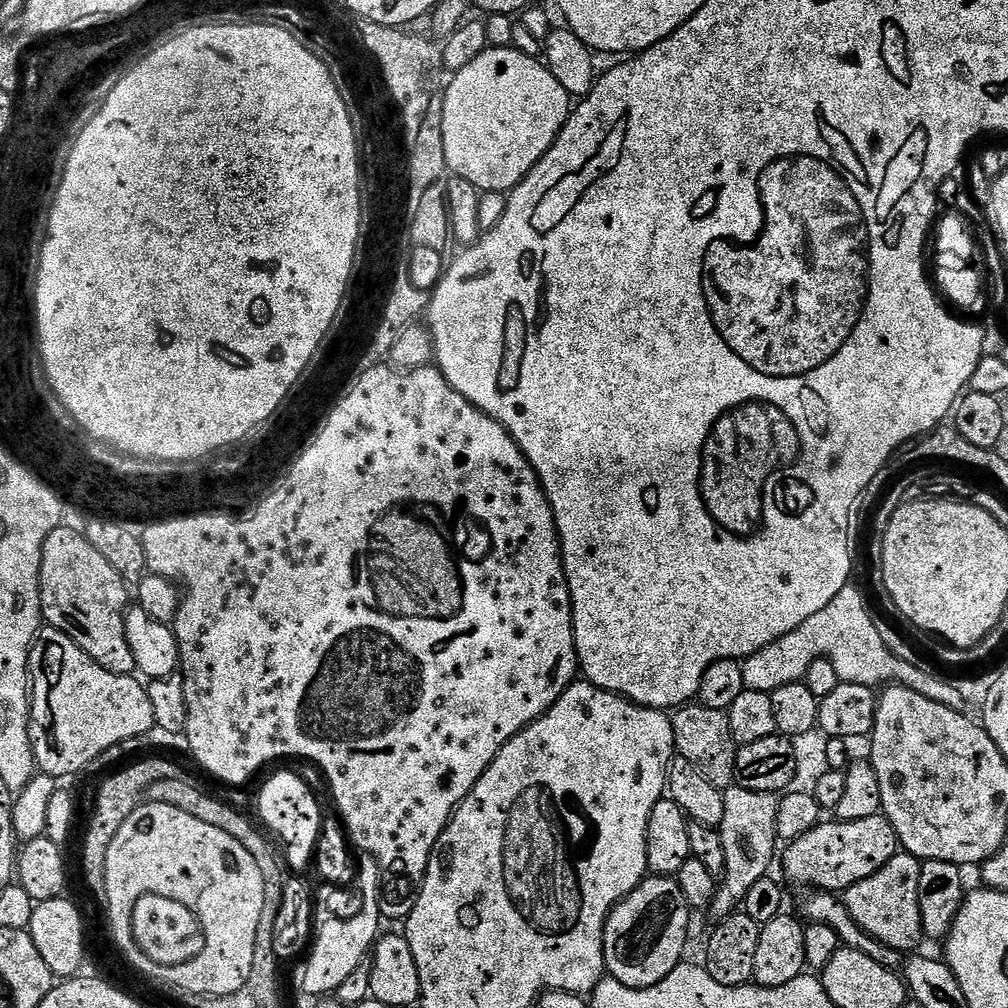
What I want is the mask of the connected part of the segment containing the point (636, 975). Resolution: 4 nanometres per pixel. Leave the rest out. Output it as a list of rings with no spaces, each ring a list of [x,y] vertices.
[[[645,876],[629,896],[615,904],[604,923],[604,967],[607,975],[631,988],[649,988],[662,982],[662,978],[666,978],[666,974],[685,959],[688,915],[688,903],[673,877]]]

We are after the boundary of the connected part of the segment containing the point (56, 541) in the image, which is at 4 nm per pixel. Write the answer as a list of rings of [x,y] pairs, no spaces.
[[[61,526],[44,539],[40,559],[40,610],[47,627],[69,636],[98,666],[123,676],[136,672],[124,625],[124,613],[129,607],[129,585],[77,529],[75,532]]]

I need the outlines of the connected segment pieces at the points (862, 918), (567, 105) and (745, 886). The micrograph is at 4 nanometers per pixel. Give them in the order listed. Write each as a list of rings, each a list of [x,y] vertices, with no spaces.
[[[897,851],[896,856],[890,858],[886,866],[882,866],[882,870],[870,874],[870,878],[862,878],[862,882],[850,886],[842,896],[842,902],[850,918],[858,922],[862,931],[902,954],[919,949],[916,947],[919,946],[920,940],[925,939],[918,902],[921,863],[919,858],[912,856],[909,852]]]
[[[488,46],[484,52],[478,54],[478,58],[474,59],[468,66],[464,66],[460,72],[455,73],[451,77],[452,81],[448,84],[448,89],[442,94],[442,142],[446,150],[446,162],[448,163],[447,171],[452,176],[461,176],[466,178],[466,182],[470,182],[480,192],[503,192],[505,194],[512,191],[526,178],[526,174],[530,174],[530,170],[535,164],[541,160],[550,150],[550,146],[558,138],[558,134],[564,129],[564,124],[574,107],[573,101],[570,99],[568,92],[562,90],[562,86],[558,83],[558,78],[554,78],[554,74],[550,74],[548,65],[534,57],[527,57],[516,48],[493,48]]]
[[[735,786],[723,789],[724,813],[718,829],[721,838],[725,866],[723,875],[719,877],[716,893],[712,898],[711,914],[716,918],[731,916],[743,905],[750,886],[764,876],[769,875],[768,867],[772,859],[777,859],[778,837],[776,835],[776,819],[778,818],[779,799],[770,792],[755,792]]]

